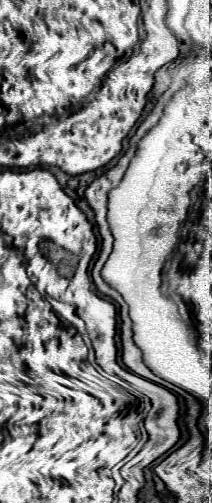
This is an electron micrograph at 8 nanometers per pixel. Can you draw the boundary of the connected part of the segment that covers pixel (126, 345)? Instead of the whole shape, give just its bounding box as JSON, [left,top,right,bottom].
[120,312,166,386]

